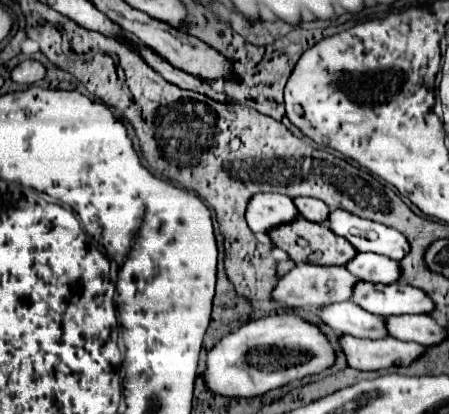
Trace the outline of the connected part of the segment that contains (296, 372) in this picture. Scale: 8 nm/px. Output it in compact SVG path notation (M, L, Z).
M292 312L272 314L242 324L208 352L206 384L212 392L228 398L250 398L320 374L334 362L336 352L316 324Z

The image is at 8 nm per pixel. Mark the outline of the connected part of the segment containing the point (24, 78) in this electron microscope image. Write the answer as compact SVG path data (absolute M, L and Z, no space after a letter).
M24 60L12 70L12 80L22 86L30 86L40 82L46 76L46 66L38 60Z

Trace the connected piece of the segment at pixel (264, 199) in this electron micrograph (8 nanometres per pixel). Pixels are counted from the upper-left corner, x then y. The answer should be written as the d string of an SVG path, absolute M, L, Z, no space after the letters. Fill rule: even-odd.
M256 194L252 202L248 202L246 220L252 232L268 234L272 228L290 224L300 218L298 208L294 206L290 196L284 194Z

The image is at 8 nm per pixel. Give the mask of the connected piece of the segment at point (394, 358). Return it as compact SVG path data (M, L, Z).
M342 336L340 342L350 368L364 372L390 368L394 364L408 366L426 352L426 348L416 342L402 342L396 338L382 338L380 342L372 342L372 340Z

